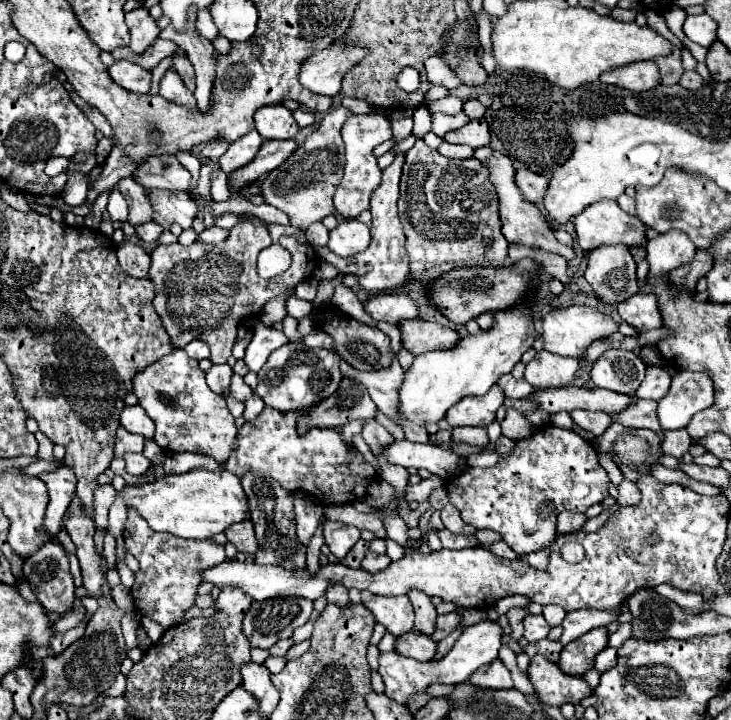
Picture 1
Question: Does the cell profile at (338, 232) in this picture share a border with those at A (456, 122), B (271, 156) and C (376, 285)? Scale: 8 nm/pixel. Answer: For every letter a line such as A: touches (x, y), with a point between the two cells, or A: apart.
A: apart
B: apart
C: touches (356, 252)

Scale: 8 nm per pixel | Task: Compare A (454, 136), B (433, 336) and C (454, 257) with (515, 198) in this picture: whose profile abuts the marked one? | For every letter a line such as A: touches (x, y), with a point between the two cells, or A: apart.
A: touches (482, 146)
B: apart
C: touches (497, 196)

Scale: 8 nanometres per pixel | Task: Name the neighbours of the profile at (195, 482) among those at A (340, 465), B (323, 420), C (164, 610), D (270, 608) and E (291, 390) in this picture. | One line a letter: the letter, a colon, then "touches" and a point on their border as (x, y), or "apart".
A: touches (232, 473)
B: apart
C: touches (164, 531)
D: apart
E: apart

